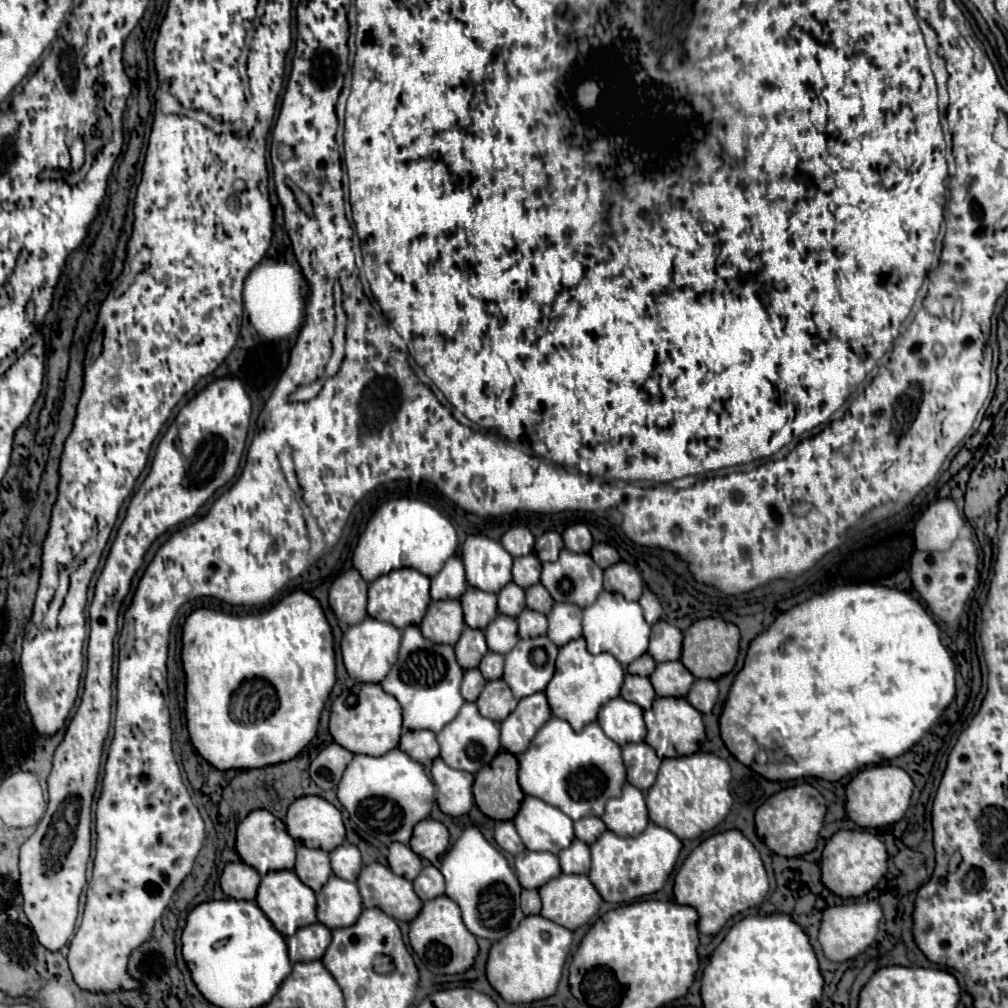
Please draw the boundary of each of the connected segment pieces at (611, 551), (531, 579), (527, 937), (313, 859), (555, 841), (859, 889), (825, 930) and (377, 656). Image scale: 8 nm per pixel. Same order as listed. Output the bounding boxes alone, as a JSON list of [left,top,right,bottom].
[[590,543,620,569],[512,553,542,589],[486,915,572,1003],[294,847,332,893],[514,797,574,855],[822,831,888,897],[818,901,882,961],[342,617,400,683]]

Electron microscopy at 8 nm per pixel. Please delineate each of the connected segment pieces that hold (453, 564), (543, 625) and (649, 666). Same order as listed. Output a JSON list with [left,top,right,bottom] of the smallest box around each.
[[430,557,468,599],[516,609,548,639],[628,653,656,677]]

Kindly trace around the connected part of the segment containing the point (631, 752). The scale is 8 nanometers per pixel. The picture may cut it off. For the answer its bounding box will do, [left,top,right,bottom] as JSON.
[622,741,662,793]

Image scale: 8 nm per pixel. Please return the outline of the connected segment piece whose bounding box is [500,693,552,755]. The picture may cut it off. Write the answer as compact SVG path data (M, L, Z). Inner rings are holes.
M534 693L518 701L518 707L502 721L502 749L508 753L524 753L536 731L552 717L544 693Z

